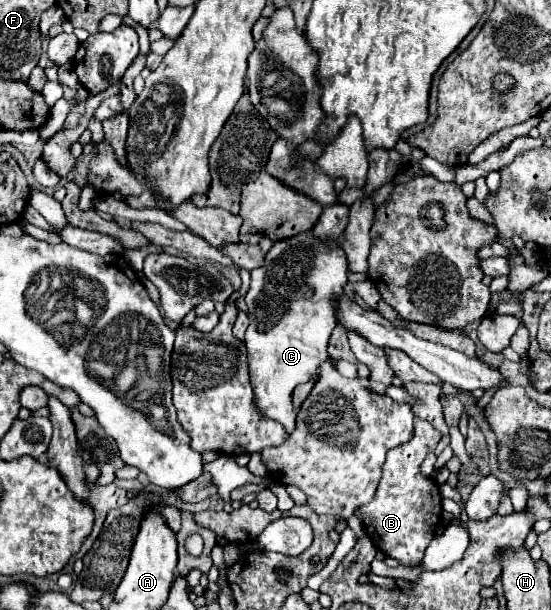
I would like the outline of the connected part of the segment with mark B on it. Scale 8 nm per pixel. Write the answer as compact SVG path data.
M416 418L414 424L414 438L388 452L388 458L382 466L382 480L372 502L356 510L376 548L404 566L414 566L424 558L424 550L434 538L442 514L442 496L438 484L434 478L420 474L422 460L436 448L442 436L424 420Z

